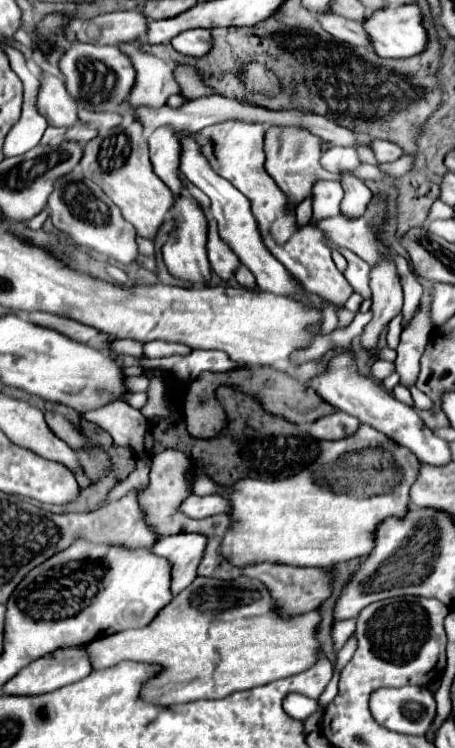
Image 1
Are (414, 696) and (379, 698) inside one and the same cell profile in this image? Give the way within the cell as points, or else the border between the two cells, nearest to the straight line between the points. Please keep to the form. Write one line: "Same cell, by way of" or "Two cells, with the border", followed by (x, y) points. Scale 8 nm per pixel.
Same cell, by way of (396, 696)

